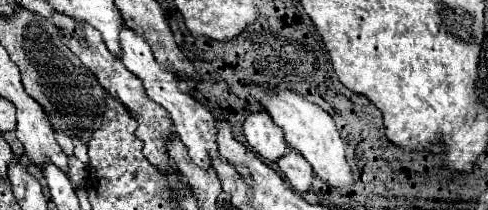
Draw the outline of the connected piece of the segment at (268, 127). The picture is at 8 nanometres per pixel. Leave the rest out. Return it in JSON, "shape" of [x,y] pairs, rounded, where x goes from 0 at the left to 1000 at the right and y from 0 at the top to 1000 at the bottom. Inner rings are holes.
{"shape":[[[543,524],[510,543],[502,562],[498,629],[502,629],[506,686],[543,762],[568,771],[588,724],[580,619],[564,600],[564,581],[555,571],[555,552],[547,552]]]}

